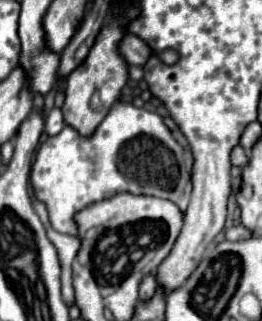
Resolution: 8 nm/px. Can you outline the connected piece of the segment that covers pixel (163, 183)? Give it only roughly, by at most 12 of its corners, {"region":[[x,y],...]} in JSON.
{"region":[[113,103],[35,157],[33,207],[75,303],[73,215],[121,191],[189,205],[191,163],[157,113]]}

